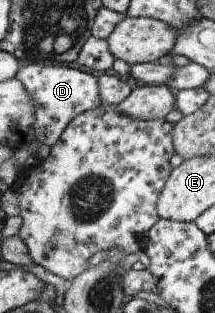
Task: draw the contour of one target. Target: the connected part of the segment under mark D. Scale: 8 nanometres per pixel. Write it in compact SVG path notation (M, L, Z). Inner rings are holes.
M30 63L22 67L16 75L29 95L35 101L35 125L30 125L37 133L41 145L50 148L62 138L62 133L70 126L77 115L93 111L103 102L101 99L100 83L96 73L89 72L71 64L43 65Z

